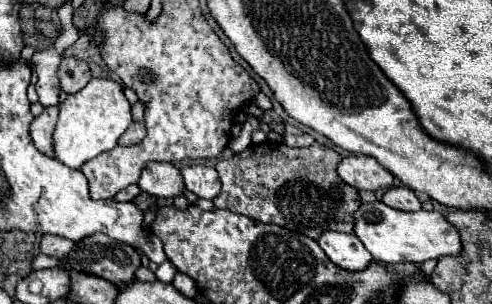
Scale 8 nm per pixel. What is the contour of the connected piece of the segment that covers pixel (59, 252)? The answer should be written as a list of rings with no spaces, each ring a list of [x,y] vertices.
[[[50,234],[44,236],[42,242],[40,242],[42,254],[54,256],[54,258],[58,258],[58,260],[64,260],[64,258],[68,256],[68,252],[72,250],[72,246],[74,246],[74,242],[66,240],[66,238],[62,238],[62,236],[50,236]]]

